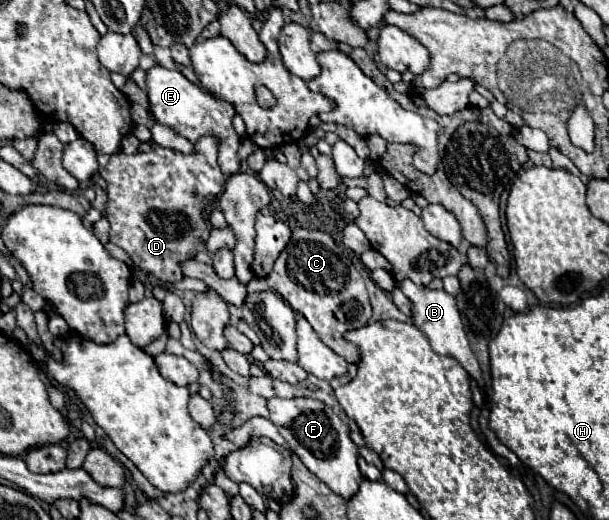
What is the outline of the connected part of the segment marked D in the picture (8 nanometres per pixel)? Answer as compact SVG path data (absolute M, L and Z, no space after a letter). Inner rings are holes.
M201 137L191 155L153 145L149 153L125 155L119 151L97 157L99 173L109 185L105 217L111 223L111 243L125 249L135 267L163 281L181 281L179 263L205 249L211 233L207 211L225 185L217 165L217 145L215 137Z

